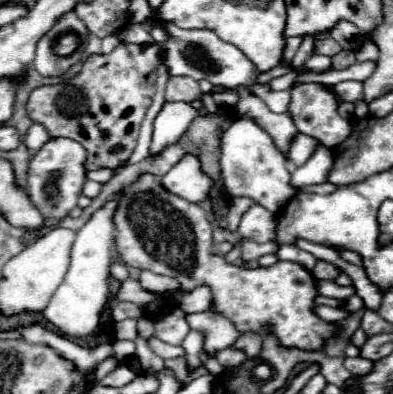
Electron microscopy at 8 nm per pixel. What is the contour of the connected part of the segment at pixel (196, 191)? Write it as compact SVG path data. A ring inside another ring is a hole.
M184 153L184 157L162 177L164 187L178 197L200 203L210 197L214 181L202 171L200 159L192 153Z

